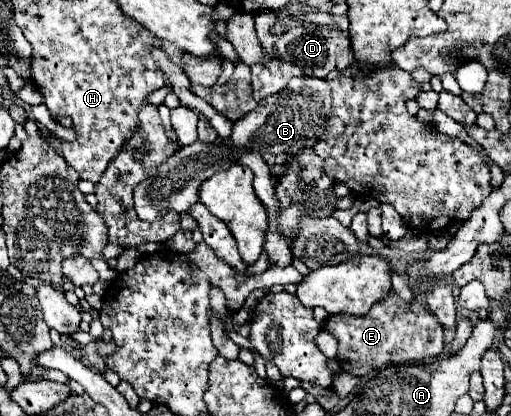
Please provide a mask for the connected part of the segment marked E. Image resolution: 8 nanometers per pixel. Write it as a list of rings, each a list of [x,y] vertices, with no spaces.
[[[395,292],[383,302],[375,304],[365,316],[333,314],[325,320],[323,330],[337,338],[339,350],[337,360],[341,368],[353,376],[367,376],[373,370],[383,370],[389,364],[403,362],[427,362],[441,356],[443,352],[443,328],[435,316],[431,316],[425,306],[417,300],[411,304],[403,302]]]

